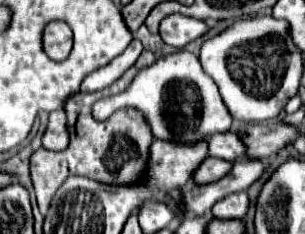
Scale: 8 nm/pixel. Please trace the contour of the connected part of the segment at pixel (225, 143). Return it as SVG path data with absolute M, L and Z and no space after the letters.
M226 132L226 134L214 134L210 136L210 156L222 158L222 160L240 160L242 156L246 156L246 148L244 142L238 138L238 134L234 132Z

